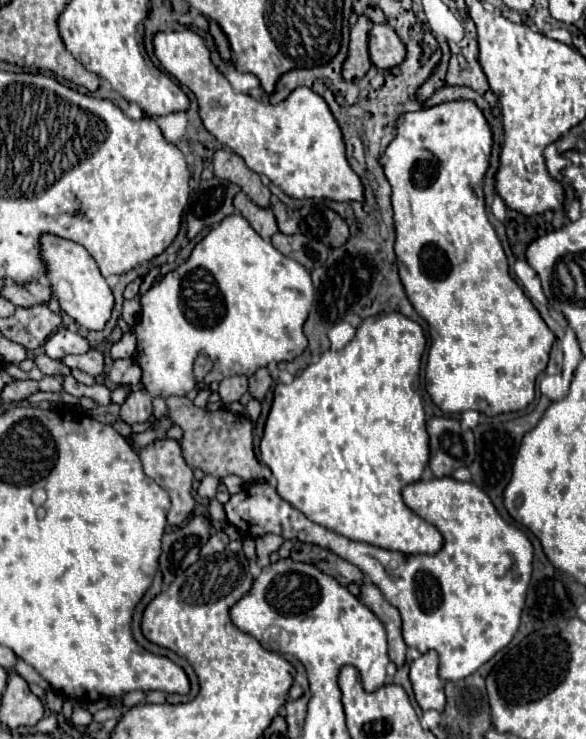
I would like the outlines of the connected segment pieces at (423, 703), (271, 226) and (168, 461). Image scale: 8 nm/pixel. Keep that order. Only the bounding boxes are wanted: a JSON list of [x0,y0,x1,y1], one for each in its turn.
[[410,650,444,710],[234,192,278,240],[140,438,196,524]]

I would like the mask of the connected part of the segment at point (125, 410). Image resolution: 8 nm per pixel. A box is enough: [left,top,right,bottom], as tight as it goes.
[120,390,152,424]

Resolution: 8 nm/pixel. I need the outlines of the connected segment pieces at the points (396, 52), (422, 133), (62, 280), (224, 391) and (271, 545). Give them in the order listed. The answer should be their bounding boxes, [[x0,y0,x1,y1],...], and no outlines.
[[368,24,404,68],[380,100,554,416],[40,234,114,330],[220,376,248,406],[256,534,284,557]]

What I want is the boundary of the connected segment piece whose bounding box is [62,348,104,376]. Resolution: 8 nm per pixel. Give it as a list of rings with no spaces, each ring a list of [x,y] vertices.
[[[88,350],[86,354],[80,354],[80,356],[64,356],[62,360],[68,368],[78,368],[86,374],[92,374],[92,376],[98,376],[104,368],[104,356],[98,352],[98,350]]]

